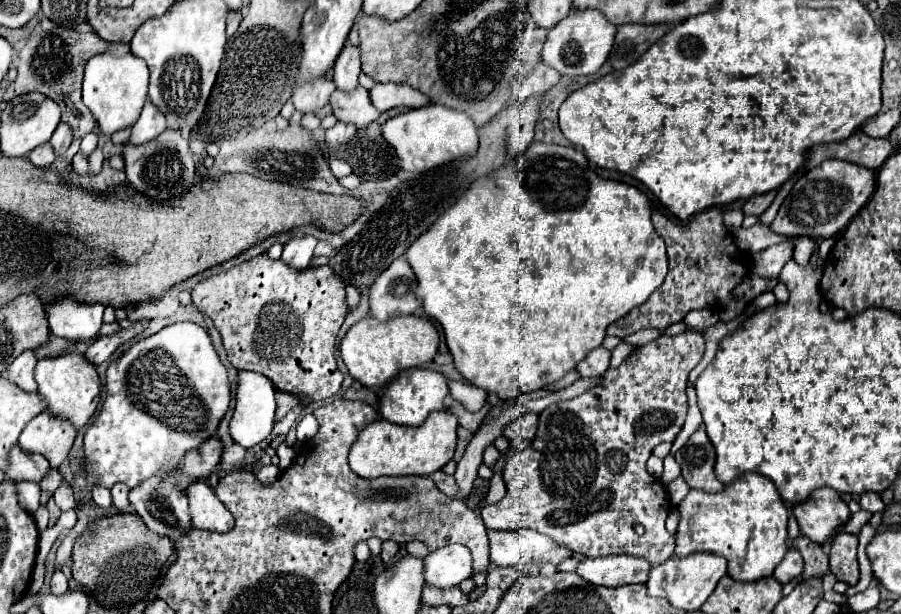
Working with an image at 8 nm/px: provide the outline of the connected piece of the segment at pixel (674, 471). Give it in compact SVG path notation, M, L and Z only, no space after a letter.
M668 455L668 457L664 459L664 475L662 475L662 481L664 481L664 483L670 483L670 481L676 479L678 475L680 475L680 465L676 463L674 455Z

